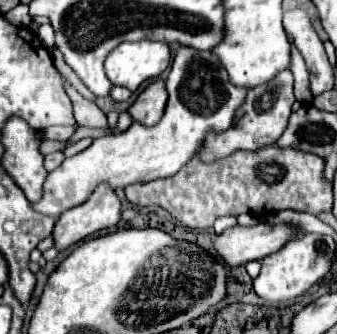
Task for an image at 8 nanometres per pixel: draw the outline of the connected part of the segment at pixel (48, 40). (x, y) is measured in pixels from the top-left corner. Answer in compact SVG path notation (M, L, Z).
M50 23L40 25L36 35L38 35L40 43L42 43L46 49L52 49L52 47L54 47L54 31L52 31L52 25L50 25Z

